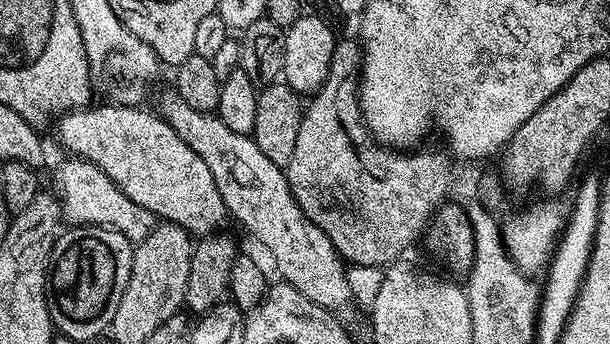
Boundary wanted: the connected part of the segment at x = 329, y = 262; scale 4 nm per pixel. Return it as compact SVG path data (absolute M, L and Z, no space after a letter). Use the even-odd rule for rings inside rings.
M170 99L164 100L160 114L170 122L172 129L176 129L176 133L180 133L184 145L200 153L204 165L208 165L208 170L212 172L212 181L216 181L216 189L220 189L220 197L227 212L233 218L235 215L270 250L270 255L274 258L279 273L282 274L279 276L285 282L300 289L300 293L304 293L308 301L320 305L331 313L339 313L338 311L344 310L349 303L352 303L347 264L332 245L330 238L300 209L296 197L290 191L285 170L264 157L264 153L257 148L250 135L232 133L232 129L228 129L228 125L224 125L224 121L220 121L217 114L205 115L181 101L174 103Z

